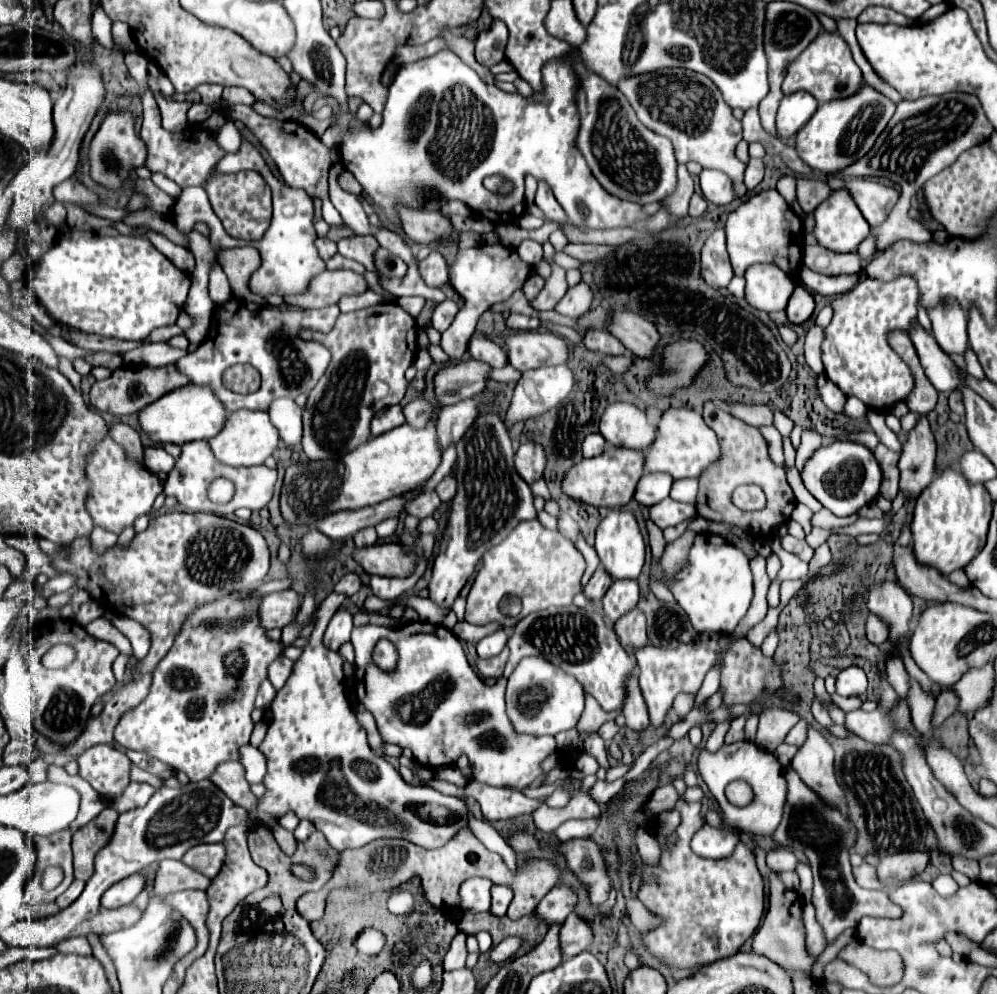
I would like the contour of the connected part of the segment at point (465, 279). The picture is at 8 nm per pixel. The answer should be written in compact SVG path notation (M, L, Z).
M481 244L475 248L459 250L455 254L453 262L449 264L449 282L459 292L459 296L465 300L465 304L455 316L453 324L443 332L443 338L441 338L441 348L451 356L453 362L463 360L463 354L467 350L467 340L475 332L475 326L481 314L489 310L493 304L505 302L511 296L511 292L515 292L515 288L521 288L525 284L527 274L529 274L529 266L525 266L519 260L517 252L501 244L495 244L495 246Z

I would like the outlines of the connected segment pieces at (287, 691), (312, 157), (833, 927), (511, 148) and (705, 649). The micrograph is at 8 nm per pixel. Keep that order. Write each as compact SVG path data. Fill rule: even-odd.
M333 592L320 603L315 613L317 620L315 622L315 628L313 628L313 632L311 632L311 636L309 636L309 642L303 646L303 654L301 654L301 658L295 662L293 672L291 672L287 684L277 692L277 696L275 696L275 700L273 700L273 706L271 706L271 710L273 710L273 720L268 723L265 740L263 740L261 746L259 746L259 750L261 750L261 752L265 754L265 758L267 758L267 774L265 774L265 778L263 778L263 786L265 786L267 790L265 790L265 794L263 794L261 798L257 798L257 808L255 808L253 812L249 812L249 816L247 816L247 828L251 828L251 824L255 824L255 822L261 822L261 824L265 826L265 820L267 820L267 822L269 822L269 820L277 820L277 818L285 816L285 814L291 810L291 812L295 812L297 818L313 822L315 828L317 828L319 832L323 832L323 836L327 838L327 842L329 842L335 850L361 848L361 846L365 846L365 844L373 842L373 840L379 840L379 838L405 838L405 840L411 840L413 844L423 846L423 848L427 848L427 850L439 848L439 846L443 846L463 824L467 824L467 812L469 812L469 810L467 810L467 804L465 804L465 800L455 798L455 796L445 796L445 794L441 794L439 790L435 790L435 788L431 788L431 786L421 786L421 784L415 784L415 786L413 786L413 784L407 784L407 782L401 778L401 774L399 774L385 758L381 758L377 752L373 752L373 750L369 748L369 744L367 744L367 732L365 732L365 728L359 724L359 720L355 718L355 714L353 714L353 710L351 710L351 704L349 704L349 700L347 700L347 696L345 696L345 686L343 686L343 658L341 658L339 652L333 652L333 650L329 650L329 648L323 646L323 632L325 632L329 620L331 620L345 598L346 596L344 594L335 594Z
M237 104L233 108L235 112L235 120L241 120L243 124L249 124L249 132L261 142L261 146L269 152L269 156L273 158L273 162L277 164L283 180L287 186L291 188L301 188L305 190L311 198L321 198L323 202L323 220L327 224L341 224L341 216L331 203L328 194L328 176L329 168L333 164L333 156L335 150L329 150L309 128L305 128L299 122L293 120L271 120L271 118L263 118L259 114L253 112L253 108Z
M791 766L785 768L785 780L787 780L787 804L783 808L783 820L779 828L773 832L773 840L785 848L789 844L791 848L797 848L807 856L815 880L811 902L817 910L817 922L823 926L827 942L837 938L839 932L843 932L845 928L855 928L863 916L901 918L903 908L891 902L885 892L865 890L855 882L849 852L853 850L857 840L857 826L849 820L849 816L845 816L839 808L829 806L817 792L813 792L797 776L797 772Z
M443 50L443 52L437 52L435 56L425 58L425 60L419 60L419 62L413 62L413 64L405 64L405 66L401 66L397 70L397 74L393 78L393 84L389 86L389 98L387 98L387 104L385 104L385 110L383 110L383 122L377 128L363 126L361 130L351 130L351 128L343 130L341 144L339 144L339 156L347 158L347 162L353 162L353 176L355 176L355 180L363 186L363 192L369 196L371 204L377 206L383 212L383 216L387 220L387 228L393 230L393 232L399 232L403 228L401 214L399 214L401 208L429 210L433 202L439 206L441 202L449 202L449 200L465 202L473 212L479 212L481 216L487 216L495 224L497 222L511 222L513 224L517 220L517 216L521 216L521 212L523 212L523 188L525 188L525 176L527 174L537 178L537 180L543 180L543 182L547 182L551 186L557 202L565 208L569 222L575 224L575 226L585 226L585 228L625 228L625 226L631 226L635 220L645 218L645 214L641 212L639 204L623 202L623 200L611 196L609 192L605 192L601 188L601 184L595 180L595 176L591 176L591 170L587 168L583 156L579 156L579 152L575 152L575 132L577 132L577 126L579 126L579 116L575 116L575 74L571 72L571 68L567 68L567 64L547 64L547 70L543 70L543 78L545 78L545 84L547 84L547 92L543 92L543 96L533 96L533 100L527 100L527 98L523 98L519 94L507 94L507 92L499 90L497 86L487 86L485 82L481 82L477 72L471 66L467 66L451 50ZM491 174L501 174L501 176L509 178L515 184L515 190L509 196L495 196L495 194L491 194L483 186L483 178L491 176Z
M703 632L697 634L691 642L677 647L673 646L673 640L665 642L664 646L645 644L635 652L635 658L639 666L639 686L649 708L651 724L655 726L665 720L665 714L672 707L675 696L681 692L697 692L705 674L717 664L721 666L721 692L725 706L749 704L761 696L765 686L775 690L781 684L779 672L771 658L765 658L759 648L749 644L747 638L737 638L731 642L731 634L725 632Z

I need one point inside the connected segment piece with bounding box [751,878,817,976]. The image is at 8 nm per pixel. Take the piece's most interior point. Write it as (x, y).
(781, 935)

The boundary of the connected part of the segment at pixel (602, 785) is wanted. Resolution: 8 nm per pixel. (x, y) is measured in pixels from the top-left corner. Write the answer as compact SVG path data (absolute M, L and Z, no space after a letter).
M619 778L619 780L615 780L615 782L601 782L601 780L599 780L599 782L593 786L591 796L593 796L597 802L609 802L609 798L615 796L623 786L625 786L625 778Z

